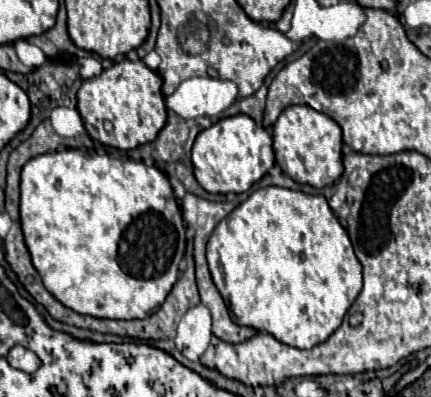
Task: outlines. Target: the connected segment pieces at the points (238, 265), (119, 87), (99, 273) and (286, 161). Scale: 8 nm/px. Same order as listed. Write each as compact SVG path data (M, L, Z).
M263 187L257 189L249 195L247 201L243 201L241 205L237 205L211 233L211 239L207 241L207 263L209 263L209 271L211 271L211 279L215 283L215 287L219 289L223 301L229 305L235 321L239 325L247 325L253 327L255 331L265 331L269 335L273 335L275 339L279 339L285 345L297 347L297 349L311 349L319 343L323 343L339 325L341 319L345 317L347 309L353 305L355 297L359 295L361 287L363 287L363 279L361 279L361 263L353 253L353 245L349 241L347 231L341 227L339 219L335 217L335 213L331 211L327 199L323 195L307 195L303 191L293 191L293 189L285 189L285 187Z
M123 59L109 69L103 69L101 75L83 81L77 91L77 111L87 135L115 149L135 149L153 141L167 119L161 83L163 79L143 61L129 59Z
M66 148L55 153L43 153L29 159L21 171L21 227L25 233L25 243L29 247L35 269L39 271L43 285L55 299L59 299L65 307L73 309L81 315L101 317L101 319L145 319L153 313L169 295L171 287L177 281L179 263L185 253L185 221L181 217L181 209L175 201L171 183L167 175L157 167L147 167L141 161L131 159L113 159L107 153L95 153L89 149Z
M307 105L287 107L273 127L273 149L279 167L295 183L307 183L311 187L325 187L335 183L343 173L341 163L341 127L325 113L319 113Z

